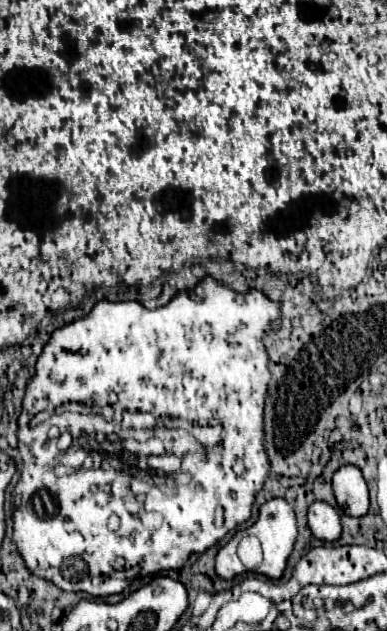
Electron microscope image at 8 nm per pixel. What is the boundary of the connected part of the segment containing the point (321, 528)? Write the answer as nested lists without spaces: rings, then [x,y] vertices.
[[[317,500],[309,506],[307,520],[309,520],[309,528],[311,528],[313,536],[317,536],[321,540],[333,542],[341,536],[341,518],[339,518],[337,510],[323,500]]]

